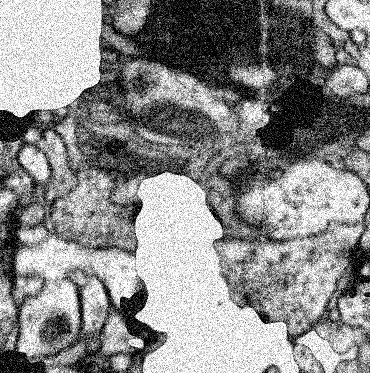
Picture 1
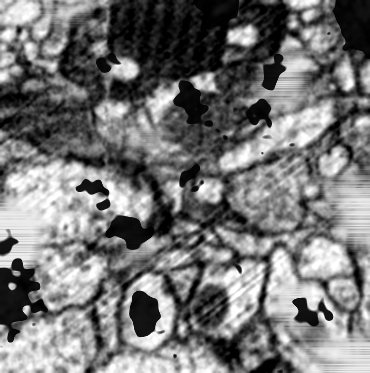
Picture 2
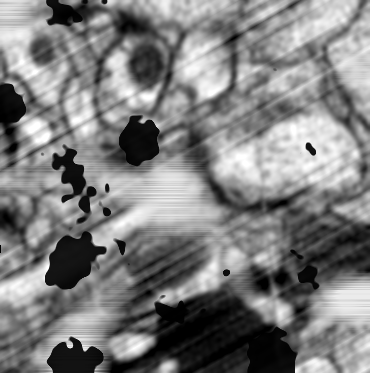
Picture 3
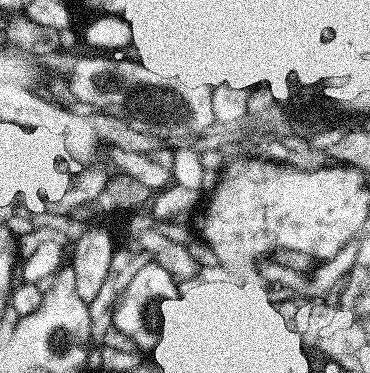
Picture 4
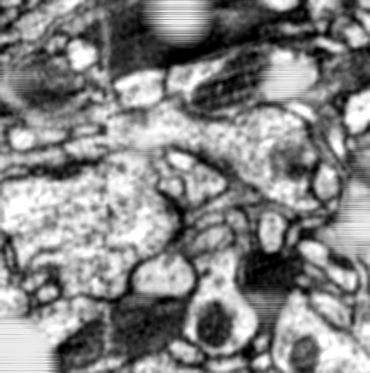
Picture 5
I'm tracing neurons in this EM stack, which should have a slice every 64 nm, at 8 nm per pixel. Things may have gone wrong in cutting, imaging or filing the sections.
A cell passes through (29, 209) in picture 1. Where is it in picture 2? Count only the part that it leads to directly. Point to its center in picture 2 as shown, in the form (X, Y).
(323, 210)

